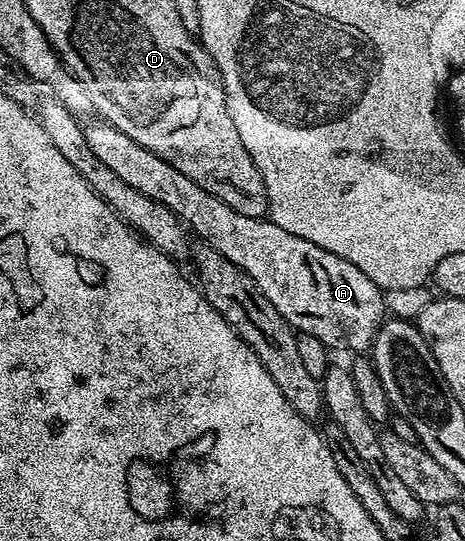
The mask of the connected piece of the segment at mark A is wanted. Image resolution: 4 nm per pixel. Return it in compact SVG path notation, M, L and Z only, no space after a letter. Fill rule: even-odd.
M97 120L94 126L86 125L84 133L91 151L95 152L95 155L99 156L99 160L107 164L107 167L111 168L111 171L115 172L124 183L131 185L136 192L141 192L143 196L165 205L193 234L195 232L201 237L198 239L204 245L223 252L223 256L227 256L227 260L231 260L231 264L243 268L243 272L247 272L247 276L251 276L251 280L255 280L255 284L263 292L263 296L267 296L267 300L271 300L271 304L275 304L275 312L279 312L279 316L283 316L283 320L287 320L294 331L310 333L333 352L335 350L365 352L370 349L377 329L387 318L385 296L381 287L374 284L363 272L359 272L359 268L355 268L355 264L279 228L271 220L237 214L227 204L223 204L218 198L211 196L211 192L199 188L199 184L195 184L195 180L187 180L187 176L183 176L183 172L176 170L167 160L155 156L155 152L147 152L147 148L143 148L135 140L131 140L131 136L119 132L119 128L115 128L109 122Z

